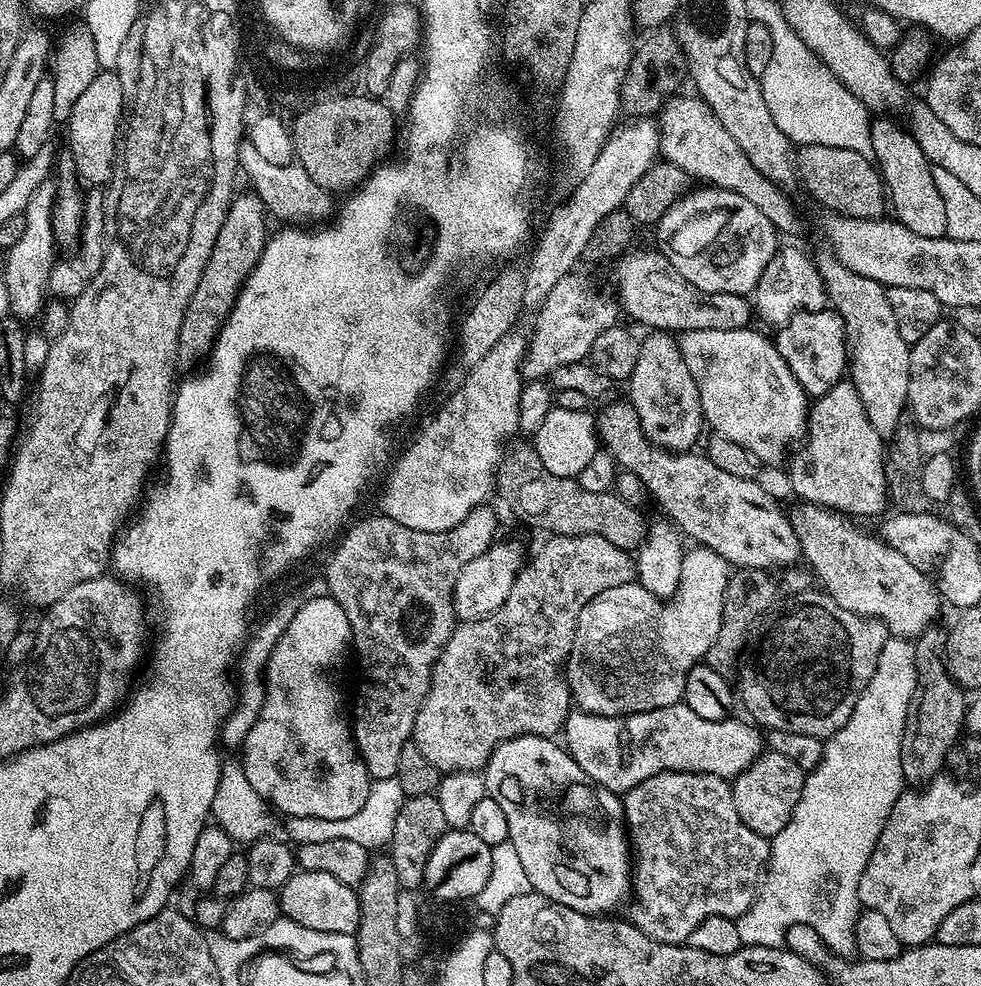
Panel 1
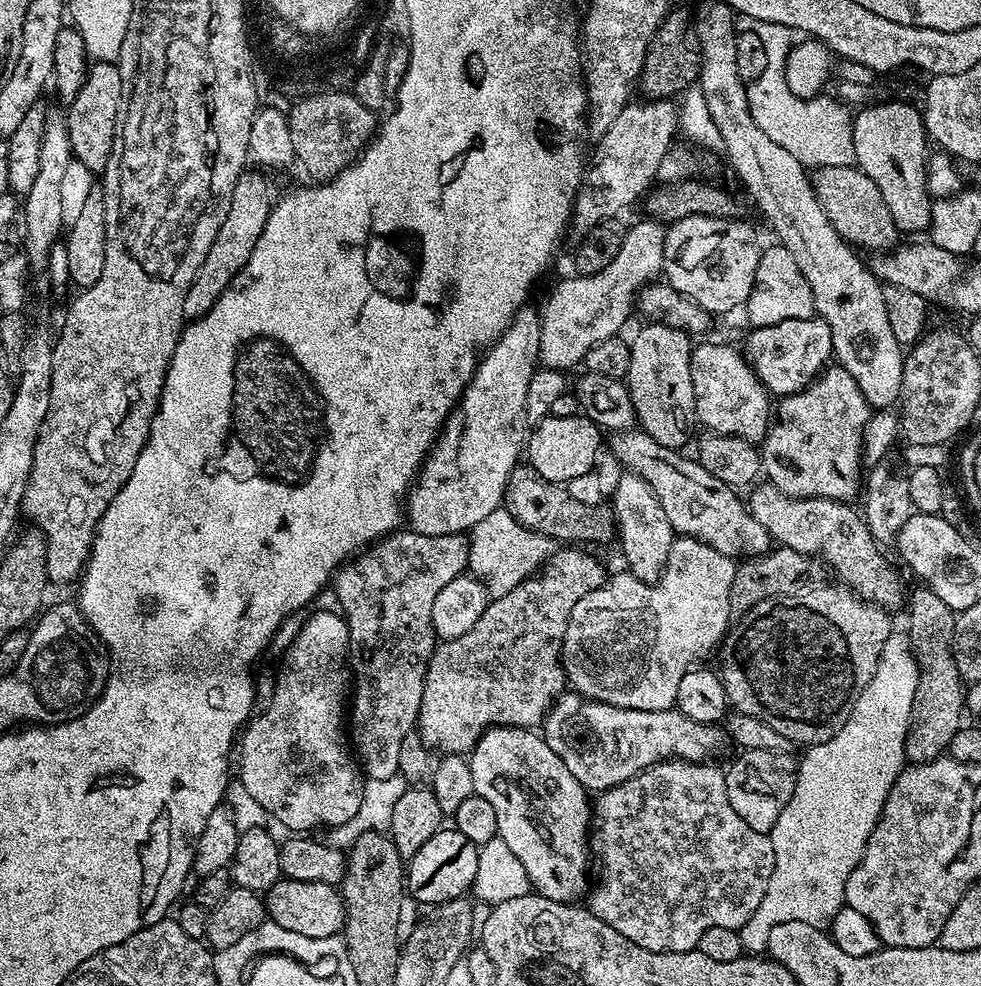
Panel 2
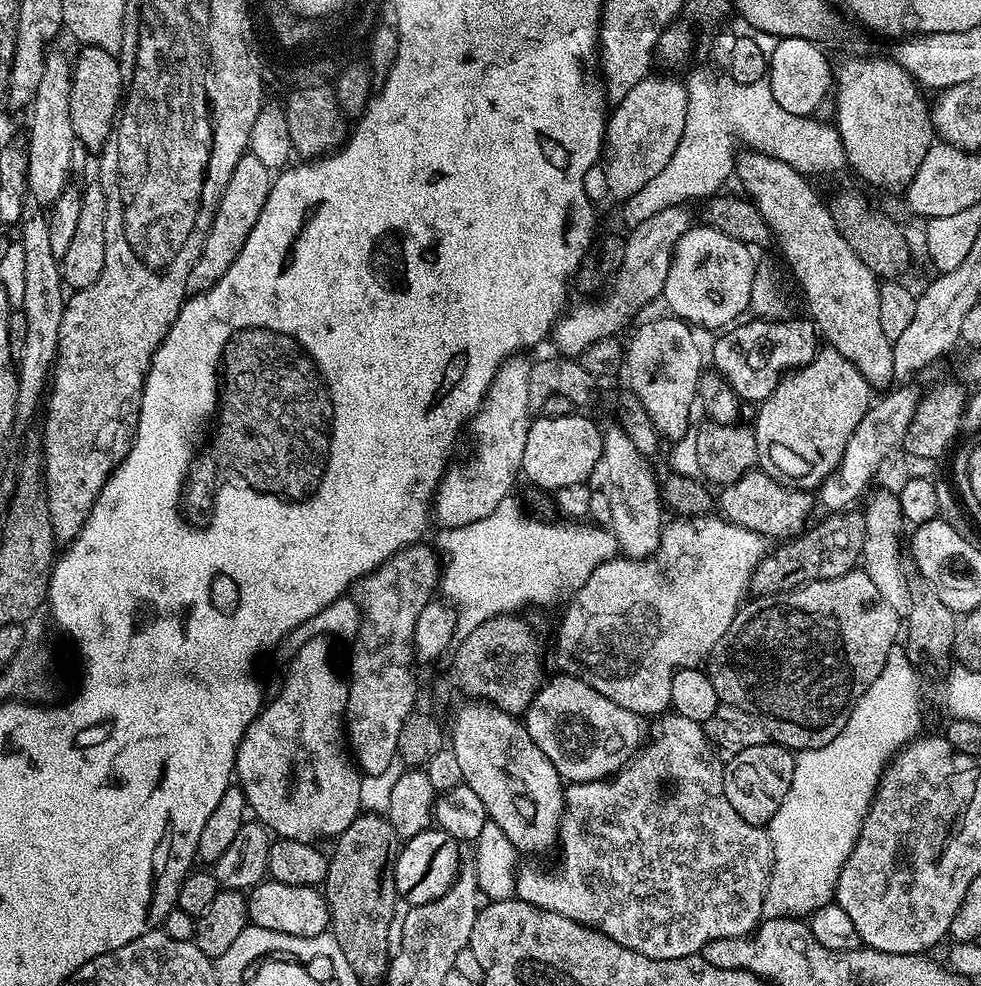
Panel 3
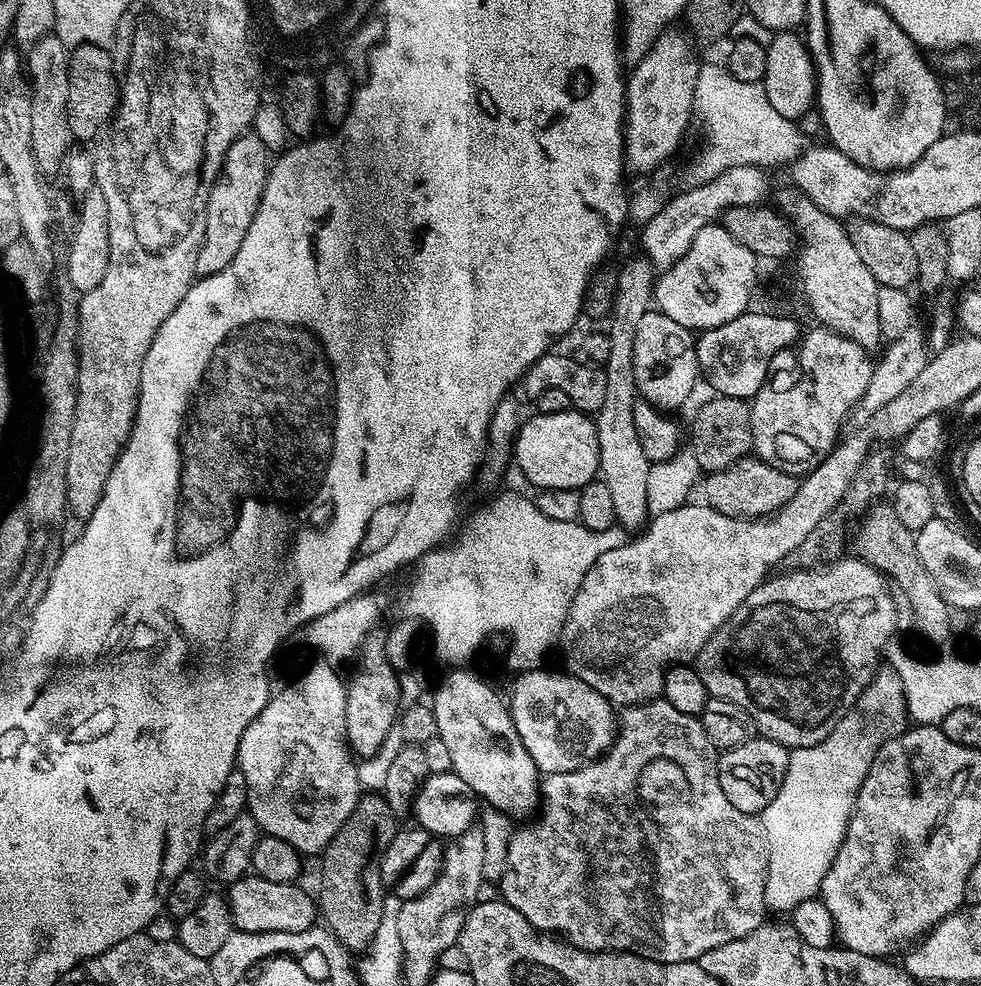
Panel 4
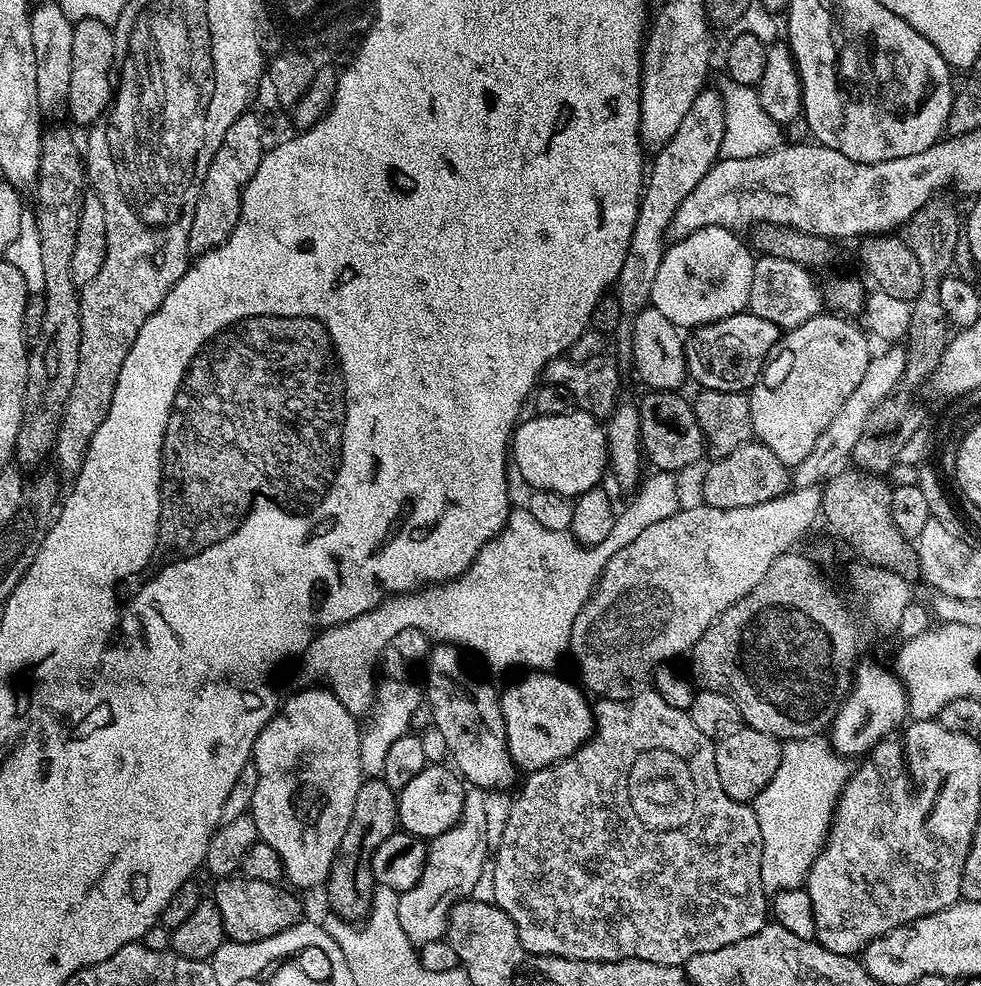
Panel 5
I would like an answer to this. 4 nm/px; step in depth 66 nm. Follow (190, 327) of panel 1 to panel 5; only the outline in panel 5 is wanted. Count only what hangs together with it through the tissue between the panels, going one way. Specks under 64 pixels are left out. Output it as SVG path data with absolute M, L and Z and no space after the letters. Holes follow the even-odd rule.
M252 110L244 112L234 122L234 126L226 130L226 138L222 138L222 146L218 146L218 154L214 154L210 170L206 170L202 190L194 206L194 222L190 222L188 250L193 257L202 256L211 248L224 244L234 226L238 226L244 187L250 178L254 178L266 151L266 143L260 137L264 128L254 113Z

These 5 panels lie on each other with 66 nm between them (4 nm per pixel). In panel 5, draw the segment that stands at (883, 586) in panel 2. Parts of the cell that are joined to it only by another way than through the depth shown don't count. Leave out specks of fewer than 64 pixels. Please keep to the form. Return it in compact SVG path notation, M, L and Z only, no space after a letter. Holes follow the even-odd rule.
M749 442L738 446L734 454L728 454L711 461L712 465L704 472L704 481L700 484L703 503L711 508L741 508L742 506L758 506L762 502L770 502L774 498L783 496L790 488L790 468L780 461L778 454L770 450L765 444Z

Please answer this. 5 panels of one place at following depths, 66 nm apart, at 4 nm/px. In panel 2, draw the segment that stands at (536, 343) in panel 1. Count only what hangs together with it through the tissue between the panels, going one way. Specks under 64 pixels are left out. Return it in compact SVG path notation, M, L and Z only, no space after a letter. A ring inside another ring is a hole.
M656 218L640 220L624 233L618 258L598 274L572 274L548 296L540 318L540 359L546 368L569 370L581 363L591 347L624 331L628 315L637 307L637 295L661 275L664 267L665 225Z

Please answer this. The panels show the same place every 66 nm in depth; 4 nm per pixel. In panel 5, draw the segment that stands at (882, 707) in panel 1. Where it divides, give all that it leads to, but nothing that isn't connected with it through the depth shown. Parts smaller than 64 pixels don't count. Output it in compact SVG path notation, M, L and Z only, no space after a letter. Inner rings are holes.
M823 739L789 740L781 747L780 765L764 789L754 801L758 826L762 834L762 886L765 893L775 894L801 887L807 881L816 855L828 839L828 830L832 826L832 815L836 813L836 804L850 775L849 761L833 750Z

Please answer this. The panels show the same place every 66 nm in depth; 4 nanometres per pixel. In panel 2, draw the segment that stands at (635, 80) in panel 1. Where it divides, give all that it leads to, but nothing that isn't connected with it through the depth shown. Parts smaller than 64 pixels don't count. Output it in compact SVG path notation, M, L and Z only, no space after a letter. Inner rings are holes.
M674 6L659 24L647 47L643 68L637 79L637 91L647 100L673 99L699 79L701 52L695 33L690 28L690 12Z

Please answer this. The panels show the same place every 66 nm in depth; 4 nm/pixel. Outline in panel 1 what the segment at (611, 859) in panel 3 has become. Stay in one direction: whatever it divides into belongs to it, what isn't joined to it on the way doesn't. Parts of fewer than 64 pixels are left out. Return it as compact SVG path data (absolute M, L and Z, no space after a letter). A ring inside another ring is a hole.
M659 772L634 786L629 792L623 793L623 823L627 825L626 832L630 837L630 848L634 853L634 896L636 905L632 908L631 923L636 928L663 944L682 944L688 941L690 934L702 921L711 916L727 916L739 918L756 900L756 893L762 883L770 859L769 837L760 836L742 818L738 818L738 810L734 806L731 783L725 777L715 776L709 772Z

